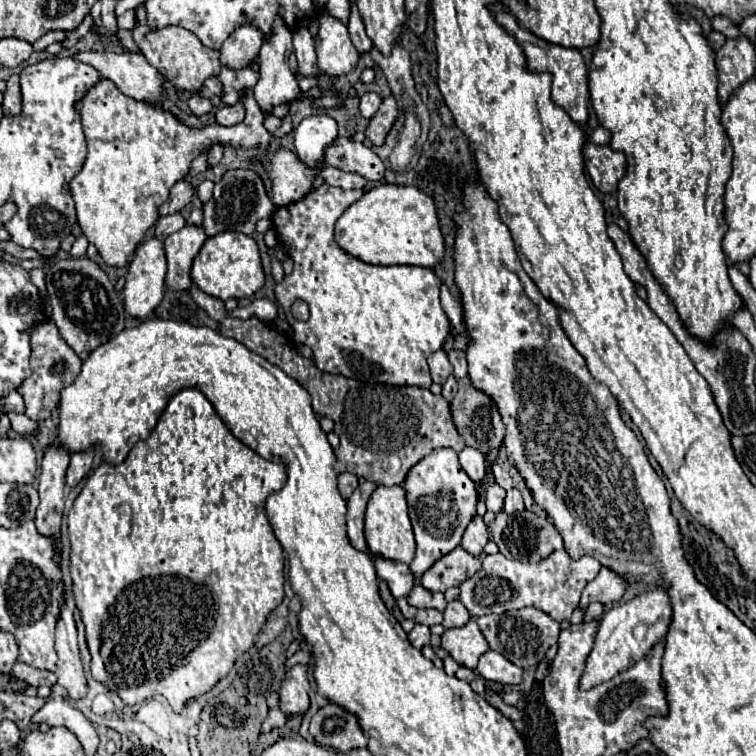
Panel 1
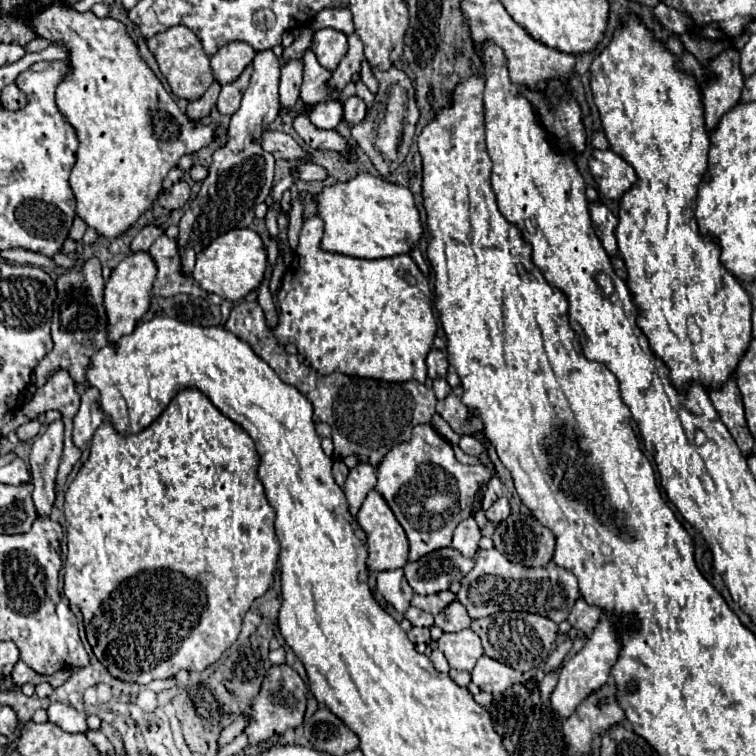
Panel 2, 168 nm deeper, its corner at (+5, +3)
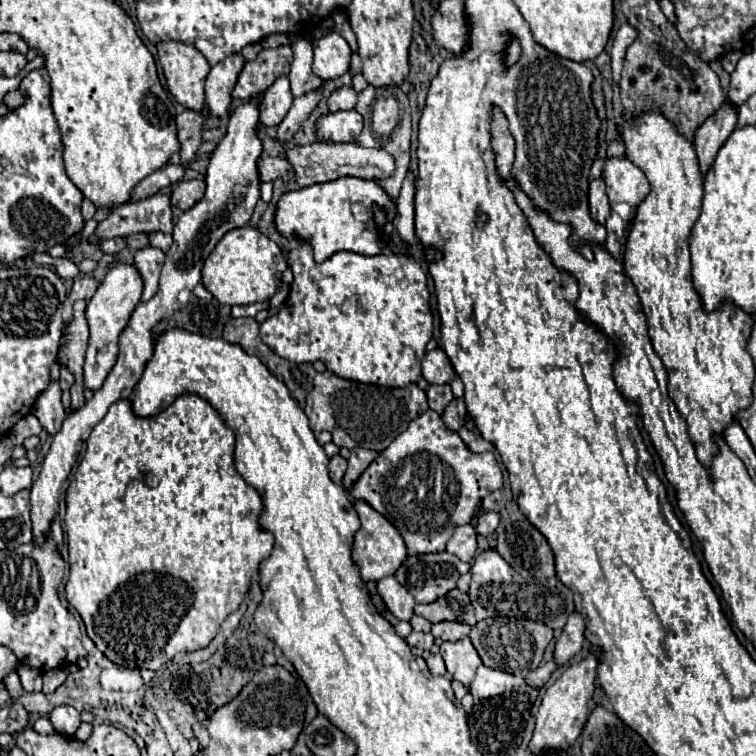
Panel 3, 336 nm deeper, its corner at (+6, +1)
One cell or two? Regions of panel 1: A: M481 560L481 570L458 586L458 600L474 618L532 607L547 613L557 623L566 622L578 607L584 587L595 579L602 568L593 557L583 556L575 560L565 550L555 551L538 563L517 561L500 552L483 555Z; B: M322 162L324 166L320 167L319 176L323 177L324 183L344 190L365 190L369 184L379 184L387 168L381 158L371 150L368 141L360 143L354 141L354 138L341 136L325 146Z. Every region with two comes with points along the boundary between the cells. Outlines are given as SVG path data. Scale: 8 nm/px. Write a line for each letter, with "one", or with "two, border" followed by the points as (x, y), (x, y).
A: one
B: two, border (324, 166), (333, 166), (341, 170), (356, 172), (369, 183)

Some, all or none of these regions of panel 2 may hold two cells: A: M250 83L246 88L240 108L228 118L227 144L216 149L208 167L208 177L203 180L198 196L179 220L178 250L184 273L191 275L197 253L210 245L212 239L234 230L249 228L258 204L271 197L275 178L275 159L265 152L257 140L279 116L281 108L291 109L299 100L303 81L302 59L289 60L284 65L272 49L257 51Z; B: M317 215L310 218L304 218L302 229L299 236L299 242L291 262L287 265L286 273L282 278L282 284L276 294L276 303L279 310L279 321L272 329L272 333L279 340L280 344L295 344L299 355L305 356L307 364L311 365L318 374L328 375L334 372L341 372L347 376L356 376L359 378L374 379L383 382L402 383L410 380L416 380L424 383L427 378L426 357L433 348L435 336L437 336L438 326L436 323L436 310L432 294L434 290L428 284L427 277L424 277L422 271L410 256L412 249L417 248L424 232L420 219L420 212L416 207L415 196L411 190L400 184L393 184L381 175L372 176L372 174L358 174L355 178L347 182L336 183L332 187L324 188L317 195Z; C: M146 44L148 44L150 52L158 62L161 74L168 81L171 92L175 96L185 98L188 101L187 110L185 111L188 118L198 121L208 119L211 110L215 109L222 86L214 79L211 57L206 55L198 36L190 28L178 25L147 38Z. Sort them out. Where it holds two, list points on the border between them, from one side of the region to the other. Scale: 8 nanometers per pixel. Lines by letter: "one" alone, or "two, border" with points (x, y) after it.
A: two, border (283, 65), (280, 68), (278, 85), (279, 104), (281, 107)
B: two, border (316, 215), (323, 222), (320, 245), (328, 251), (367, 259), (400, 253), (409, 255)
C: two, border (215, 81), (202, 95), (188, 101)

